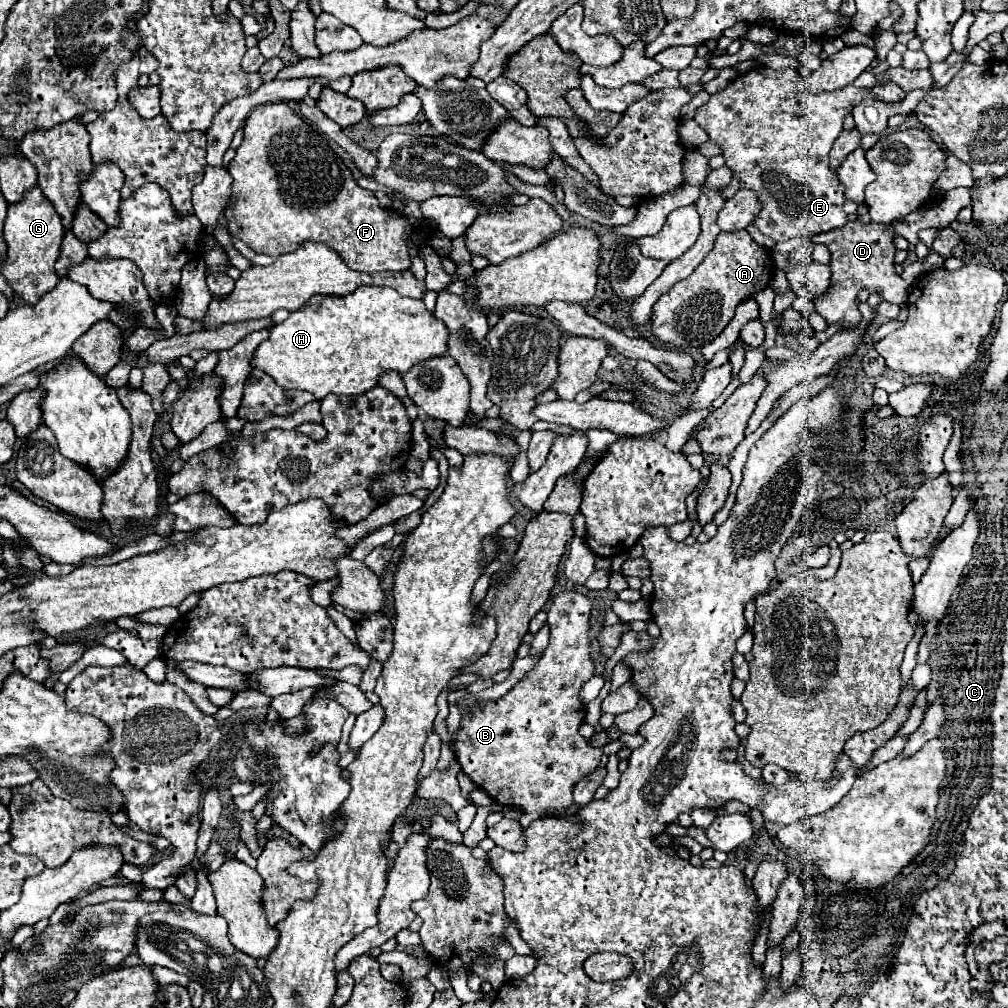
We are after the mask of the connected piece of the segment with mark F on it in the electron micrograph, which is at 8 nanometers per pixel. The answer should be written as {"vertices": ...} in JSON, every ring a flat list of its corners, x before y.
{"vertices":[[287,102,267,104,255,108,245,122,245,140,237,148,237,156,227,166,233,176,233,192,225,218,229,222,229,234,249,244,259,254,283,256,293,252,303,242,325,242,347,262,349,268,359,272,401,272,411,266,407,240,417,232,425,238,433,230,411,228,407,218,399,212,391,212,379,206,373,192,363,190,343,160,331,150,327,140,309,126]]}

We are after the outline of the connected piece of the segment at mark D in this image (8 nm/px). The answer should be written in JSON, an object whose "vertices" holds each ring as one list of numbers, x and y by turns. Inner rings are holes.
{"vertices":[[849,220,843,228,835,232,823,232,813,236,813,242,825,244,831,250,831,272,833,272,833,286,827,294,815,300,817,312,827,320,827,324,841,322,843,328,855,328,861,320,861,312,857,308,857,294,867,288,869,292,881,292,883,300,889,300,897,306,905,306,909,296,909,286,901,280,893,266,893,256,897,252,893,240,895,232,891,232,891,224,875,224,875,222,861,222]]}

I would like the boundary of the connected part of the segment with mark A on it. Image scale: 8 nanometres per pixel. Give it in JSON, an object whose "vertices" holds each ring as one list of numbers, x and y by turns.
{"vertices":[[747,230,721,232,695,272,655,302,651,316,653,334,663,344,687,348,695,358,701,358,701,348,723,332,735,316,737,304,771,286,775,272,777,268,775,262,769,260,769,250,755,244]]}

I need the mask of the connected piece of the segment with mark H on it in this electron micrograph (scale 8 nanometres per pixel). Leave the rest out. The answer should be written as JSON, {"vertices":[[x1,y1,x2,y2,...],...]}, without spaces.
{"vertices":[[361,286,351,296,315,296,311,306,291,312,285,322,275,324,269,340,255,350,253,368,265,370,279,386,289,390,307,390,317,400,323,400,327,394,361,396,375,388,379,378,389,370,403,374,417,362,443,356,447,352,447,340,447,326,427,312,421,300,405,298,387,286]]}

